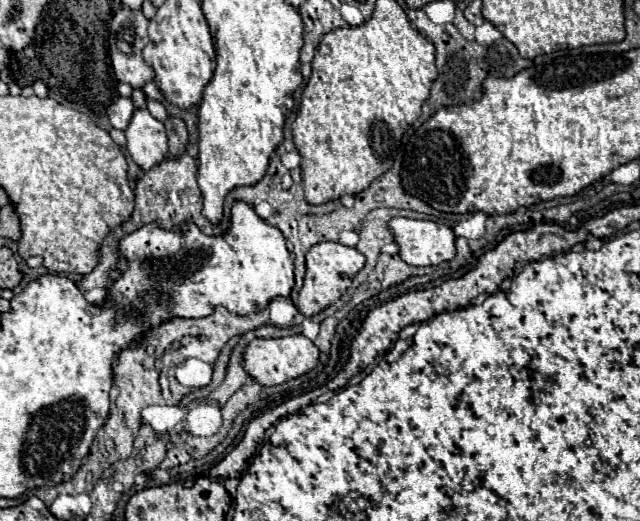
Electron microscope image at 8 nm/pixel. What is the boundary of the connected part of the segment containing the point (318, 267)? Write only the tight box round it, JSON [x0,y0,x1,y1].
[298,242,364,316]

